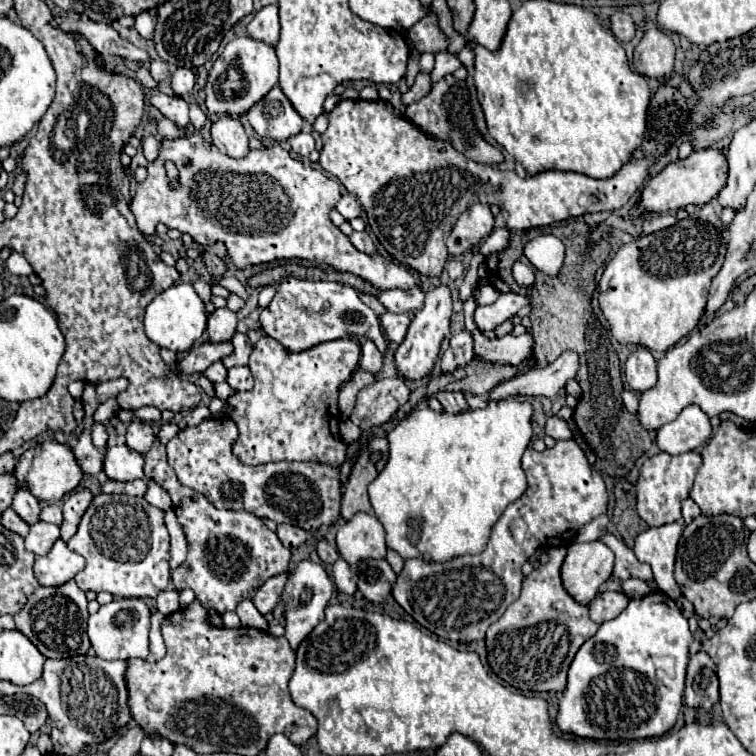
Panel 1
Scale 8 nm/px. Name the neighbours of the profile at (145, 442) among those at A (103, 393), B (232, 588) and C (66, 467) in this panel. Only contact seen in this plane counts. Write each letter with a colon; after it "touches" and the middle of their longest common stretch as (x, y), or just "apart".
A: apart
B: touches (150, 447)
C: apart

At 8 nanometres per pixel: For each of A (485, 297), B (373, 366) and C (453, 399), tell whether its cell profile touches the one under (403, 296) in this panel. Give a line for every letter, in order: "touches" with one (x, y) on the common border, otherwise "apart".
A: apart
B: apart
C: apart

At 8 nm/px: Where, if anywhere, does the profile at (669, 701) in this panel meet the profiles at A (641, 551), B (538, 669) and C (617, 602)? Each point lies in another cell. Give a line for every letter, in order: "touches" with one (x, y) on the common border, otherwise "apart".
A: touches (667, 595)
B: touches (575, 655)
C: touches (616, 615)

